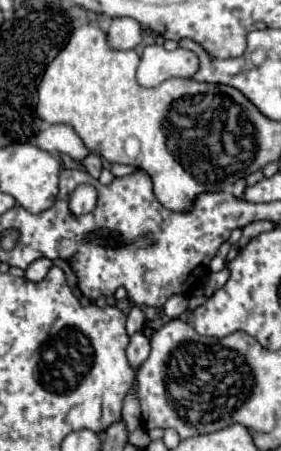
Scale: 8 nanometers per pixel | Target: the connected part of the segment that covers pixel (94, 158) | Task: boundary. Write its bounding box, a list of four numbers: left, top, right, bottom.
[79,153,101,177]

